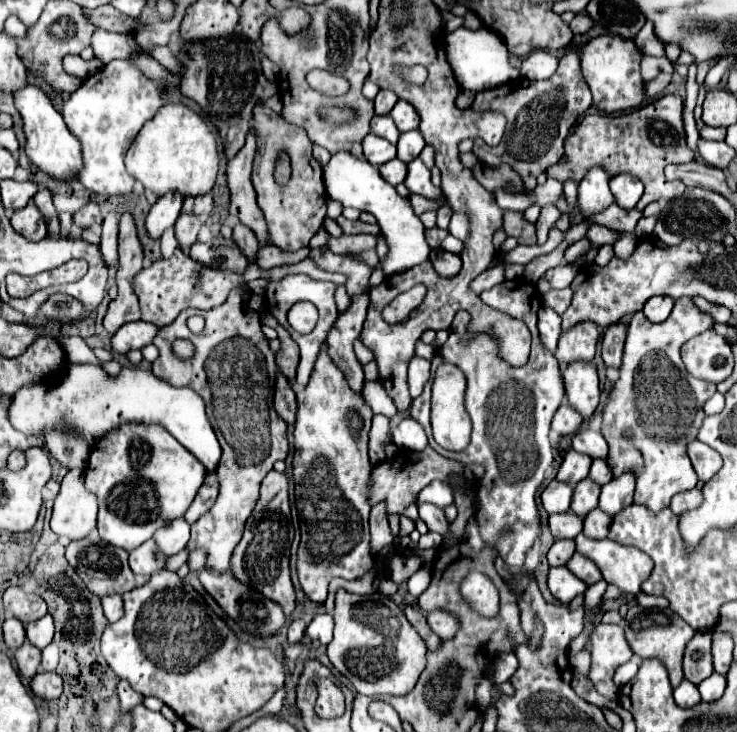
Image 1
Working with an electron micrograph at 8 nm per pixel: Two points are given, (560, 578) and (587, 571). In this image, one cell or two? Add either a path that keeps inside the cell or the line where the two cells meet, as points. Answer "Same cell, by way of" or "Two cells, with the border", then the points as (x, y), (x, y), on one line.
Two cells, with the border (567, 565), (567, 568), (570, 570), (570, 573), (577, 575), (577, 578), (580, 578), (583, 582), (585, 582), (585, 584), (587, 584), (588, 587)

